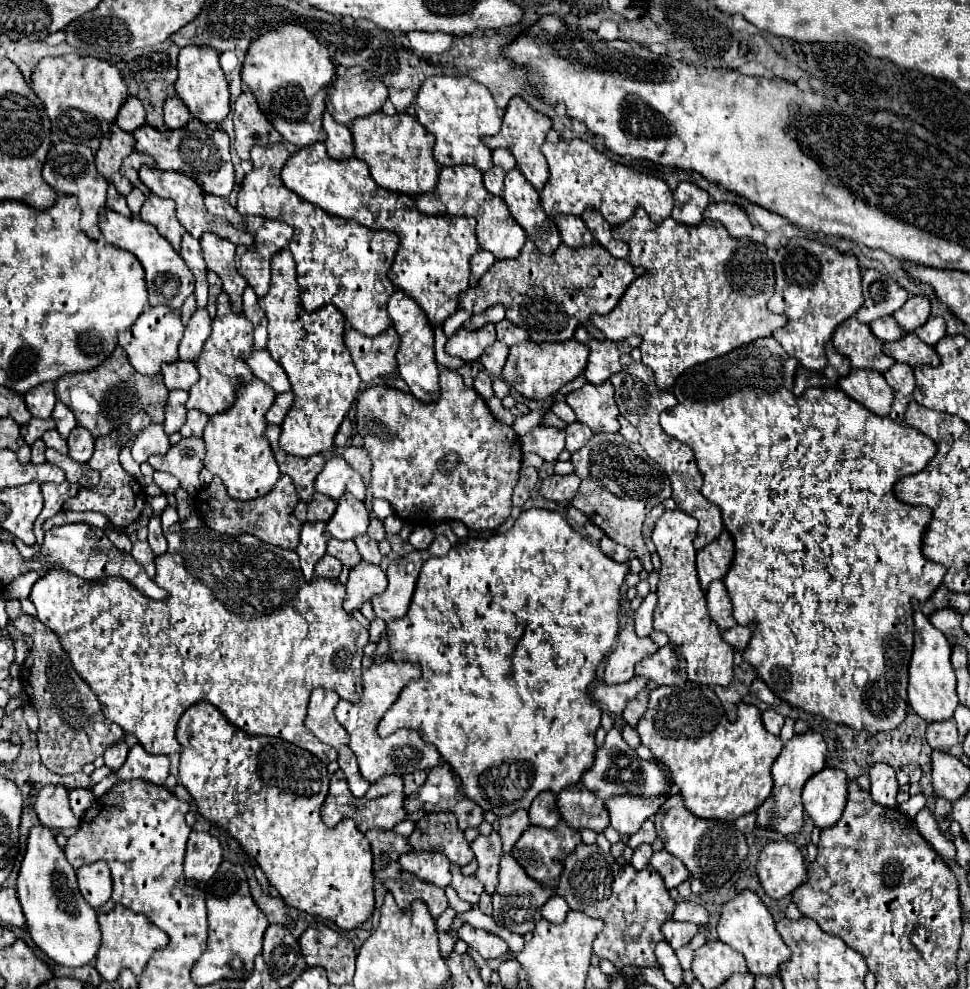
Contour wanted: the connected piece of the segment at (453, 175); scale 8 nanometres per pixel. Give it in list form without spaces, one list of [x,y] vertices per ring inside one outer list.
[[[445,166],[439,172],[435,190],[415,198],[417,208],[429,216],[473,216],[477,220],[477,240],[483,250],[489,250],[499,260],[517,258],[525,244],[525,230],[513,220],[503,198],[485,190],[481,176],[475,166]]]

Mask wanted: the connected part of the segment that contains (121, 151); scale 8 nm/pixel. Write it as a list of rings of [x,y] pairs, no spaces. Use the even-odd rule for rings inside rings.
[[[111,124],[111,132],[101,140],[99,150],[95,152],[95,162],[97,162],[99,174],[105,180],[113,182],[117,192],[123,196],[127,196],[133,186],[125,176],[121,176],[119,166],[121,166],[121,160],[133,152],[133,148],[135,148],[133,134],[121,130],[117,124]]]

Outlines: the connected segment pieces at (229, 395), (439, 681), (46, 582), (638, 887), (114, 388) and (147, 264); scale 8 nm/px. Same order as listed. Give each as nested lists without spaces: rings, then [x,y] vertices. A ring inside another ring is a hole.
[[[221,292],[217,298],[217,314],[215,314],[211,326],[213,326],[211,336],[207,338],[207,342],[195,362],[199,374],[201,374],[201,380],[195,386],[191,386],[189,400],[187,400],[187,410],[195,408],[209,416],[223,412],[233,404],[239,378],[243,378],[245,382],[249,382],[253,378],[253,372],[245,362],[247,354],[251,354],[251,350],[253,350],[253,326],[245,316],[231,312],[229,296],[225,292]]]
[[[531,508],[519,514],[513,528],[505,534],[493,534],[487,538],[467,538],[459,544],[455,544],[447,556],[443,558],[429,558],[419,574],[411,606],[405,616],[389,620],[387,622],[387,640],[391,650],[391,660],[411,660],[417,662],[423,668],[423,676],[419,680],[409,682],[397,702],[387,710],[387,714],[381,718],[377,730],[385,738],[389,732],[395,732],[395,728],[413,728],[421,732],[425,742],[431,742],[437,746],[441,756],[449,762],[449,766],[455,770],[455,774],[463,782],[463,790],[467,798],[477,802],[483,810],[501,810],[497,816],[507,816],[513,810],[529,808],[533,798],[543,792],[559,792],[563,786],[577,784],[581,780],[581,774],[587,766],[593,762],[595,754],[595,730],[601,722],[601,710],[599,706],[591,706],[591,700],[587,700],[585,692],[587,686],[595,680],[595,672],[599,662],[605,658],[605,652],[611,650],[617,632],[619,632],[619,588],[625,580],[625,574],[629,572],[627,564],[613,562],[607,554],[601,552],[601,548],[587,538],[583,538],[573,526],[557,512]]]
[[[201,526],[201,528],[177,532],[177,534],[167,532],[165,538],[169,542],[169,548],[167,548],[165,554],[155,558],[155,566],[157,566],[155,582],[163,590],[169,592],[169,598],[163,600],[163,602],[157,602],[157,600],[151,600],[151,598],[143,596],[135,586],[127,584],[125,578],[111,576],[111,578],[103,578],[99,582],[87,582],[87,580],[83,580],[83,578],[79,578],[79,576],[75,576],[75,574],[71,574],[63,568],[51,568],[43,578],[39,578],[35,582],[35,586],[31,590],[29,598],[37,608],[37,618],[45,626],[49,626],[53,632],[59,634],[63,648],[71,656],[73,668],[77,670],[79,676],[85,678],[85,682],[97,694],[105,718],[119,724],[127,734],[133,734],[147,752],[151,752],[151,754],[175,754],[181,748],[177,738],[175,738],[175,726],[177,726],[179,716],[191,704],[207,700],[213,706],[217,706],[231,724],[235,724],[239,730],[245,730],[247,734],[279,736],[287,742],[293,742],[299,748],[309,750],[311,754],[319,756],[327,764],[331,760],[335,760],[337,750],[323,744],[321,740],[317,740],[317,736],[311,734],[305,728],[305,712],[307,712],[307,702],[309,702],[309,696],[311,696],[313,688],[335,690],[343,700],[349,700],[349,702],[359,702],[361,696],[363,696],[361,658],[363,658],[363,646],[369,642],[369,632],[341,606],[343,598],[345,598],[345,586],[339,580],[319,578],[319,576],[315,576],[311,582],[305,582],[305,578],[301,574],[301,568],[299,568],[297,552],[265,544],[265,542],[261,542],[255,536],[249,536],[249,534],[229,536],[229,534],[219,534],[219,532],[215,532],[207,526]]]
[[[579,844],[563,862],[557,894],[571,910],[605,920],[605,928],[593,942],[593,952],[599,958],[607,958],[617,968],[659,966],[653,948],[663,940],[661,924],[671,920],[675,900],[651,866],[643,870],[635,870],[631,864],[621,866],[611,852],[603,852],[597,844]]]
[[[121,346],[113,350],[113,354],[95,370],[83,374],[65,374],[55,384],[57,400],[61,400],[77,418],[77,424],[87,428],[95,438],[107,436],[109,432],[117,430],[125,422],[133,418],[137,412],[147,412],[151,422],[163,422],[163,408],[167,402],[169,390],[163,384],[163,376],[145,376],[139,374],[127,360],[127,354]]]
[[[103,208],[99,212],[99,228],[103,238],[123,250],[133,252],[141,266],[145,268],[145,278],[147,278],[147,290],[149,290],[149,304],[151,306],[159,306],[165,304],[169,308],[181,308],[185,298],[189,294],[193,294],[195,288],[195,280],[191,270],[187,268],[187,264],[183,262],[183,258],[173,250],[173,246],[157,232],[155,226],[143,222],[141,218],[127,218],[121,216],[117,212],[113,212],[111,208]]]

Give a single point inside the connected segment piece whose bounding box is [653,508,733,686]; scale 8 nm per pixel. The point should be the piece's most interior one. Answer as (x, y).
(681, 613)

